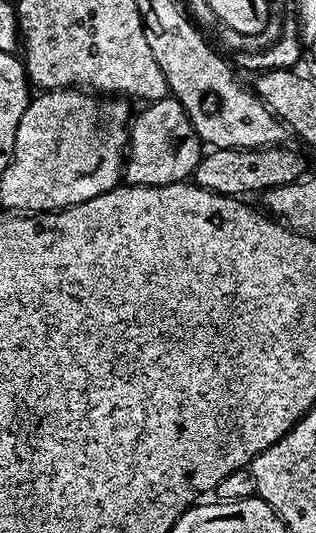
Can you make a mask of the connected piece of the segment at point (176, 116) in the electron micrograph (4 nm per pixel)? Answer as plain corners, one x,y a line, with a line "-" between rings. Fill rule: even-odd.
172,95
160,98
159,101
149,102
142,114
133,118
128,130
130,143
124,153
124,181
128,185
143,185
144,187
160,187
171,185
177,181
193,178
194,169
200,163
204,152
204,143
196,135
188,115
182,105

